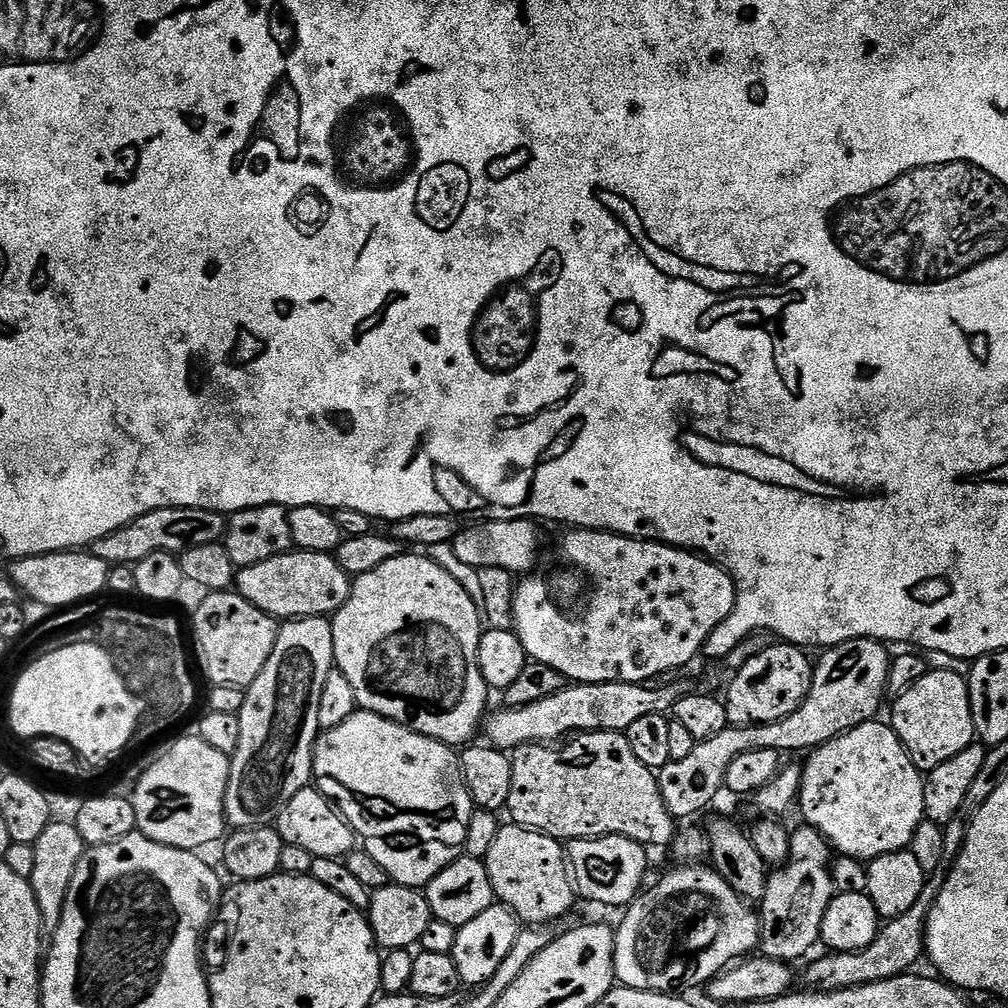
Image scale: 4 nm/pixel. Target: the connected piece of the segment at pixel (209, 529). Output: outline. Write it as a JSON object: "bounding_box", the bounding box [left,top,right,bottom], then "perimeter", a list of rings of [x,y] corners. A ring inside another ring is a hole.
{"bounding_box":[90,506,226,566],"perimeter":[[[174,506],[150,510],[150,514],[142,514],[142,518],[134,518],[126,526],[114,530],[114,534],[106,534],[106,538],[98,538],[98,542],[90,545],[94,558],[102,558],[102,562],[113,566],[127,564],[135,566],[142,558],[150,558],[150,554],[171,552],[179,554],[194,546],[206,546],[223,541],[226,520],[214,510]]]}

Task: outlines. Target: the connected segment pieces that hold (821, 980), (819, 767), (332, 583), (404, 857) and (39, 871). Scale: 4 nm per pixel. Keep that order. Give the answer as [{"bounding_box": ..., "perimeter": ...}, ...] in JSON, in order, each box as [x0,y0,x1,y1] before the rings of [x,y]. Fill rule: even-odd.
[{"bounding_box":[803,871,947,992],"perimeter":[[[929,871],[918,902],[914,902],[914,906],[910,906],[906,914],[887,921],[881,927],[880,933],[876,935],[874,942],[866,946],[866,950],[832,952],[824,954],[828,956],[822,957],[821,960],[814,961],[804,972],[803,987],[817,992],[837,992],[843,988],[857,988],[863,984],[882,982],[895,976],[911,973],[915,969],[912,967],[925,955],[924,931],[928,925],[928,915],[947,877],[947,871]]]},{"bounding_box":[798,719,924,862],"perimeter":[[[879,719],[868,720],[835,736],[821,748],[811,749],[800,773],[798,809],[804,815],[803,823],[819,830],[840,856],[865,862],[882,854],[905,851],[911,845],[914,830],[924,820],[924,776],[914,766],[891,723],[880,723]]]},{"bounding_box":[234,550,352,622],"perimeter":[[[293,550],[239,569],[234,588],[242,598],[258,606],[258,610],[277,621],[287,622],[301,620],[304,616],[331,617],[346,602],[352,580],[344,573],[335,555]]]},{"bounding_box":[312,710,474,889],"perimeter":[[[357,710],[350,718],[346,718],[346,722],[342,722],[342,726],[334,726],[334,730],[321,732],[316,737],[316,744],[312,748],[312,778],[316,789],[339,808],[344,821],[355,830],[357,837],[362,841],[363,851],[368,852],[370,858],[374,858],[374,862],[382,866],[382,870],[386,870],[389,881],[404,884],[408,888],[423,889],[443,868],[453,864],[464,852],[466,830],[470,826],[470,818],[474,811],[472,795],[468,792],[468,787],[464,785],[464,778],[460,774],[457,753],[440,740],[418,734],[373,712]]]},{"bounding_box":[30,819,86,950],"perimeter":[[[57,819],[42,830],[42,838],[34,846],[34,874],[30,881],[34,890],[34,898],[38,902],[38,910],[42,914],[44,937],[42,946],[47,950],[52,947],[52,936],[58,930],[58,922],[62,922],[62,910],[66,906],[66,894],[70,890],[70,882],[74,882],[74,870],[78,870],[78,862],[82,862],[82,854],[86,847],[82,834],[78,834],[75,823]]]}]

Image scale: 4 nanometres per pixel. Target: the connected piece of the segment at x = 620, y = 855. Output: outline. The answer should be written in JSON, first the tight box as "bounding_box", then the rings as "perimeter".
{"bounding_box":[566,836,648,909],"perimeter":[[[593,836],[586,840],[569,840],[566,844],[566,859],[577,893],[583,899],[585,896],[596,904],[609,904],[612,908],[623,909],[631,904],[645,887],[648,855],[645,845],[625,836]]]}

